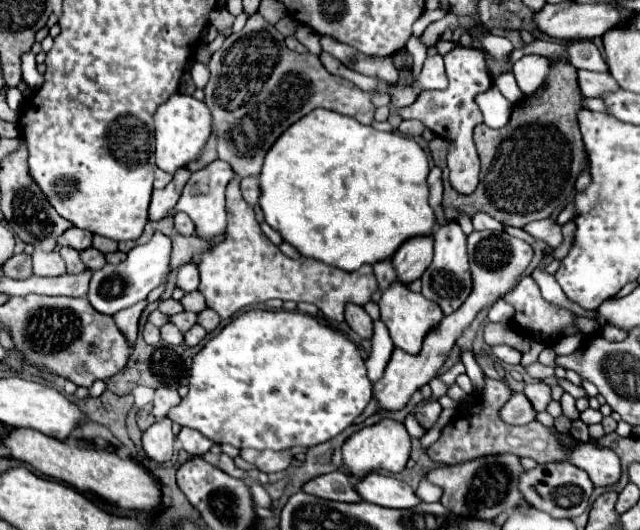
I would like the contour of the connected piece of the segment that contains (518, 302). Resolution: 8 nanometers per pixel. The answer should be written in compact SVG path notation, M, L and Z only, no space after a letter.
M523 277L513 291L505 295L505 301L515 307L513 325L517 329L525 329L533 335L539 335L547 343L551 339L561 339L577 333L575 315L567 309L547 303L541 297L537 281L533 277Z

